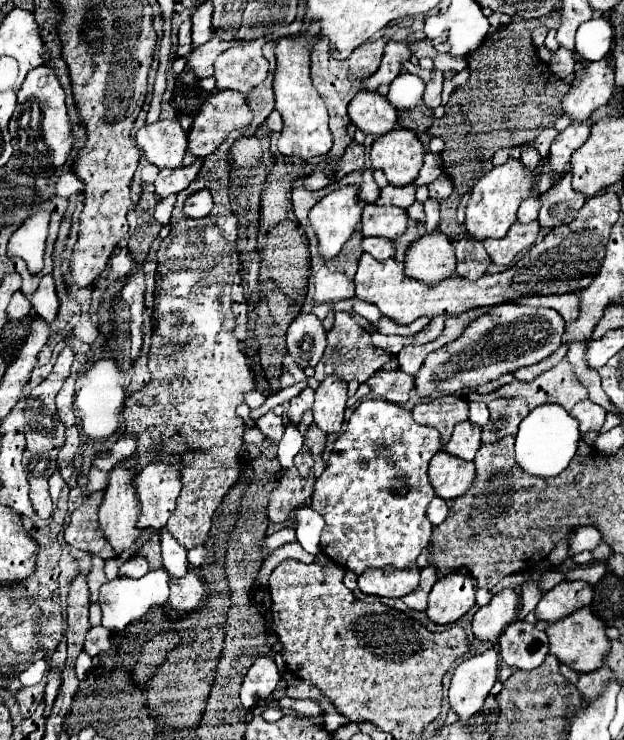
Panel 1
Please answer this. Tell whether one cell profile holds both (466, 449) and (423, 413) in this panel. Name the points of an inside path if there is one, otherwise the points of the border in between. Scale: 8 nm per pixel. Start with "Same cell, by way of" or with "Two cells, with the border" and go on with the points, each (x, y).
Two cells, with the border (444, 451), (445, 445), (450, 441), (454, 428), (460, 422), (465, 422), (466, 420), (469, 420)

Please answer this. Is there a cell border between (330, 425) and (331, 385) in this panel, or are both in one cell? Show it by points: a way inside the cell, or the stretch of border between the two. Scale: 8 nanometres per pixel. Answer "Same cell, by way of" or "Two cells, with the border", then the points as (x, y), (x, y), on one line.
Same cell, by way of (329, 405)

